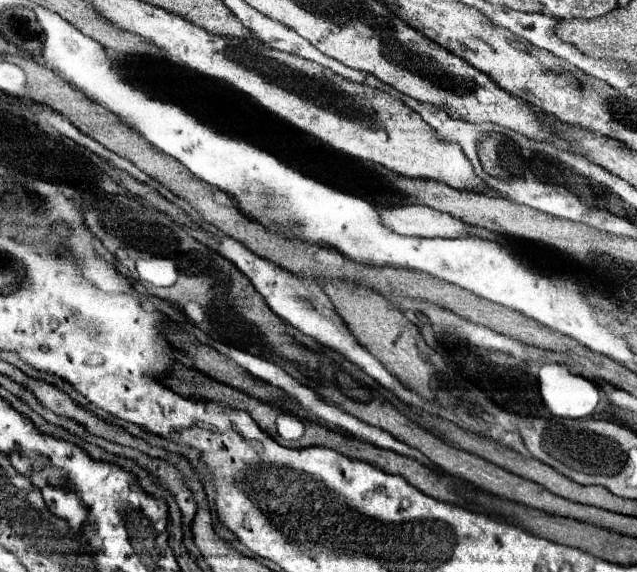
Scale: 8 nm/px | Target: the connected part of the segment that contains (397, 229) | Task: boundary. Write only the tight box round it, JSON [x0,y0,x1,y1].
[380,205,472,237]

